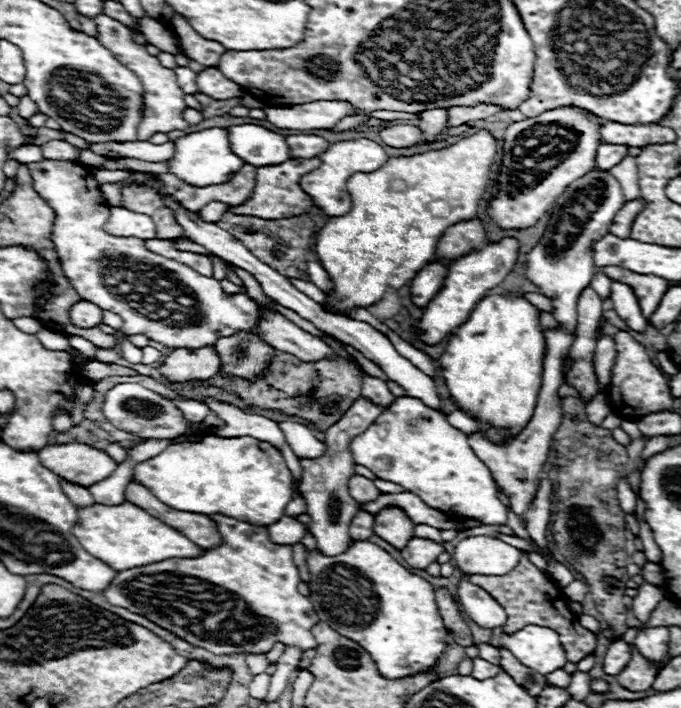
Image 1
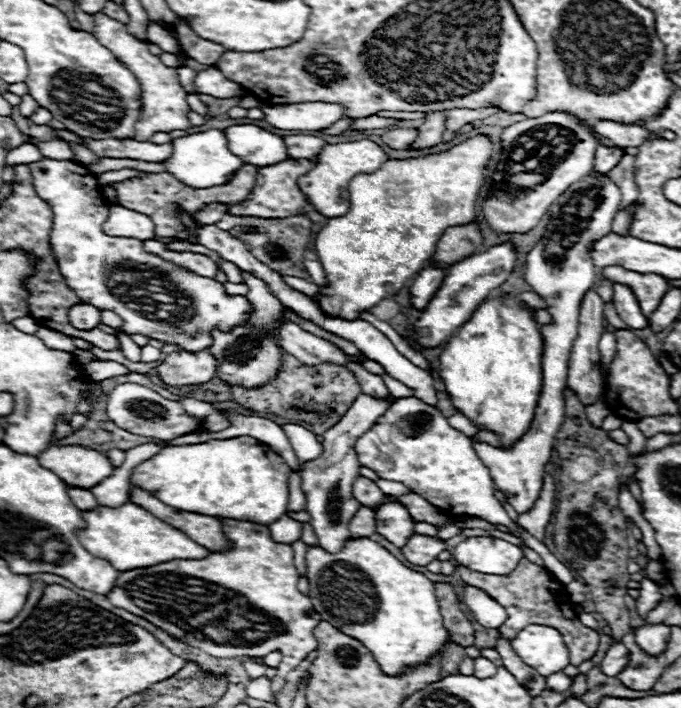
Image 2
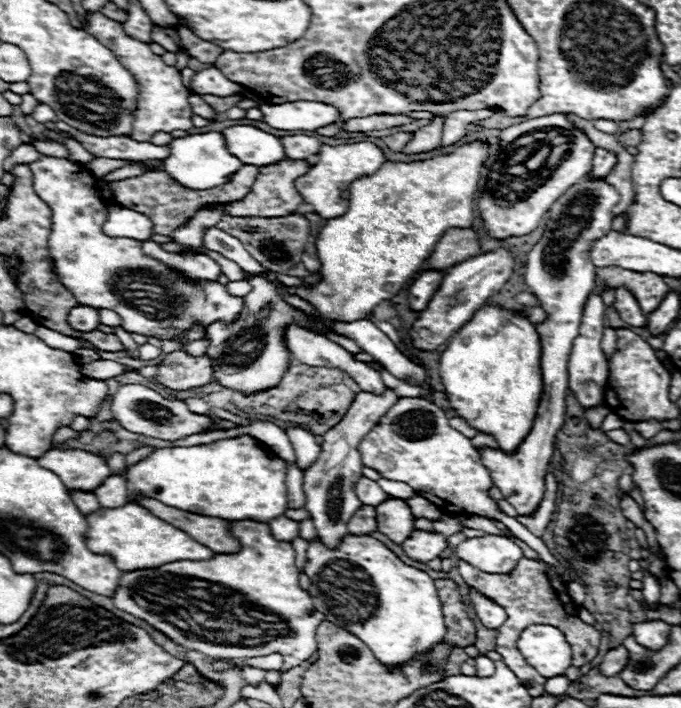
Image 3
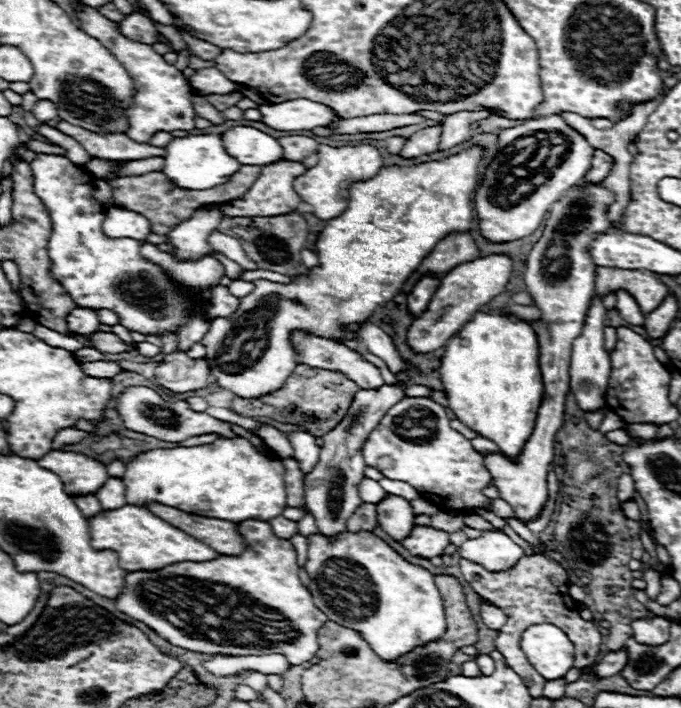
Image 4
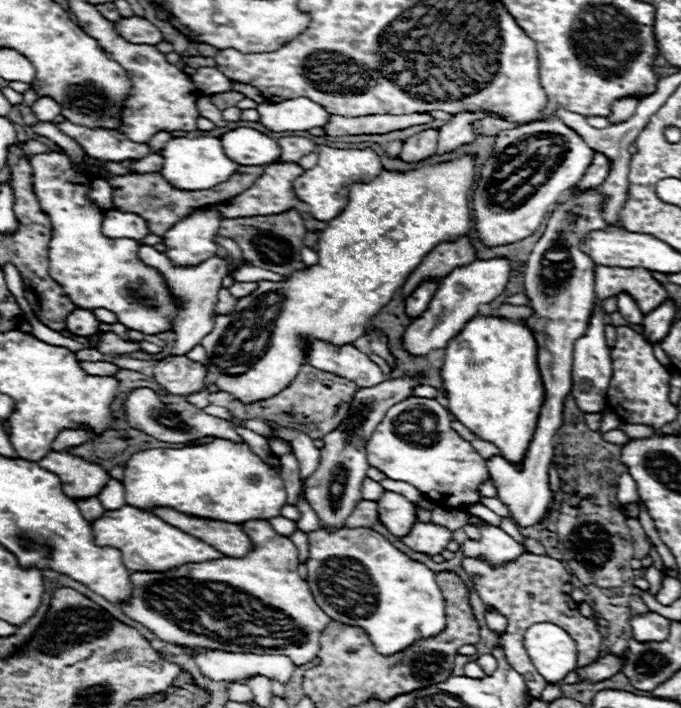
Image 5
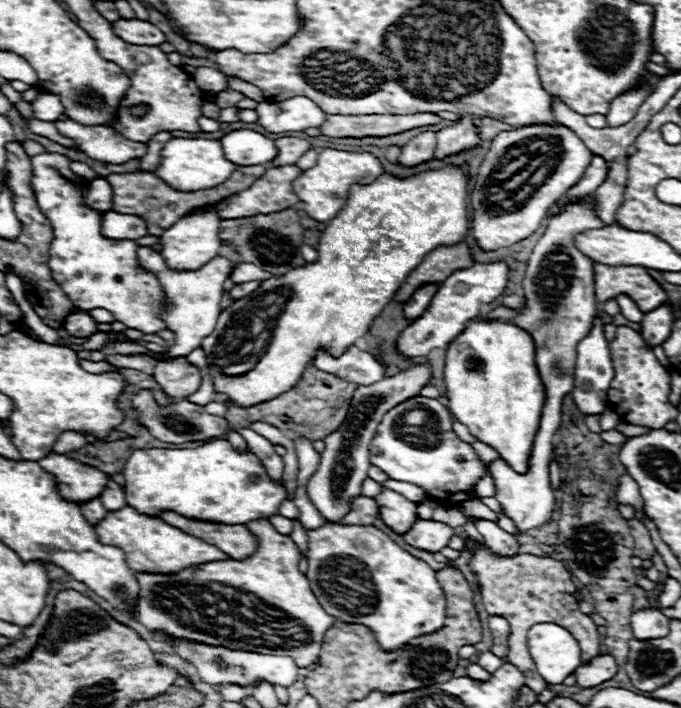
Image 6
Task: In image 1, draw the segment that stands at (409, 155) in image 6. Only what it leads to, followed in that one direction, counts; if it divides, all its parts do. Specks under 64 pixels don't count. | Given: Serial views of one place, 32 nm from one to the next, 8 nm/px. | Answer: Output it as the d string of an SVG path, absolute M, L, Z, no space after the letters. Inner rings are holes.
M436 108L436 110L424 110L420 112L420 128L424 130L426 140L424 142L432 142L436 138L436 134L446 128L448 122L448 110L446 108Z

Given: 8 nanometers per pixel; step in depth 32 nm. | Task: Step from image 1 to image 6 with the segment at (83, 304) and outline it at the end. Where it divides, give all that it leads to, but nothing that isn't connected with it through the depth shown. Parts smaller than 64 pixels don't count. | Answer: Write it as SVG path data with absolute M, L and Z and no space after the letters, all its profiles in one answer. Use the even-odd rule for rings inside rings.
M76 310L70 316L66 316L66 320L64 320L66 332L76 338L88 338L88 336L96 334L98 332L96 326L98 326L98 322L84 310Z

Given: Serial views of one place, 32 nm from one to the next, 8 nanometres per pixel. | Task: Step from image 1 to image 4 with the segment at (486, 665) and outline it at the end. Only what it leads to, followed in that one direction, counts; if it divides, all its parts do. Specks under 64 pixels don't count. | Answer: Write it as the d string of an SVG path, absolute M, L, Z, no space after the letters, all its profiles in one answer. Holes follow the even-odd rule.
M480 654L480 656L476 656L476 664L478 664L482 676L488 676L488 674L494 672L494 660L492 660L488 654Z

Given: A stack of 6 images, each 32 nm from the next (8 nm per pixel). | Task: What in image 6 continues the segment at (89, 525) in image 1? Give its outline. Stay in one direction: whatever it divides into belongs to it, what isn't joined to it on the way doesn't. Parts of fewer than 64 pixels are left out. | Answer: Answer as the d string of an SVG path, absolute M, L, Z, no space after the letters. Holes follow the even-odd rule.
M124 506L116 512L108 512L94 528L96 528L96 536L100 536L100 544L122 548L122 552L128 560L128 566L134 572L168 574L168 572L178 572L192 564L204 564L204 562L228 558L216 546L212 546L200 538L194 538L194 536L166 524L164 520L160 520L156 516L140 514L132 506Z

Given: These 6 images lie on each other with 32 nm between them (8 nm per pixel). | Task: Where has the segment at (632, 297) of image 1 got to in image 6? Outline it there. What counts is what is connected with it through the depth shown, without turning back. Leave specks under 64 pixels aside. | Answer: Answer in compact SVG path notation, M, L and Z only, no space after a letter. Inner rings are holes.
M616 296L616 302L620 306L620 314L626 320L630 320L630 322L640 322L642 320L644 312L640 312L640 308L632 302L632 298L628 298L628 296Z

